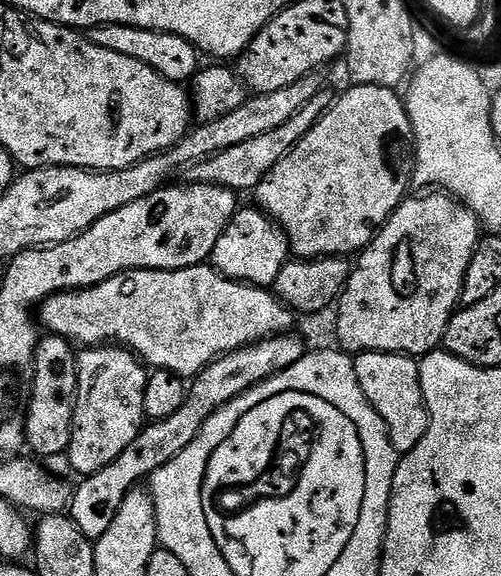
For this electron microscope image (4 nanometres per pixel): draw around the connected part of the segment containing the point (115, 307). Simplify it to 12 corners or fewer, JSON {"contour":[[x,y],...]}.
{"contour":[[207,263],[119,272],[38,308],[53,336],[196,377],[291,333]]}

